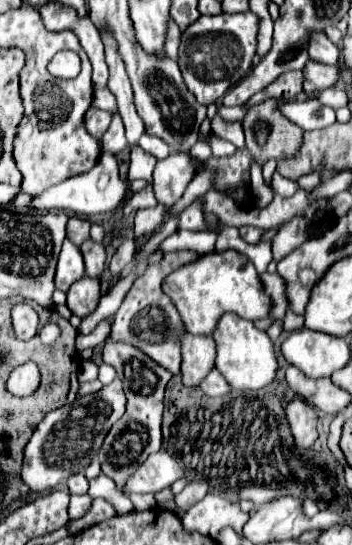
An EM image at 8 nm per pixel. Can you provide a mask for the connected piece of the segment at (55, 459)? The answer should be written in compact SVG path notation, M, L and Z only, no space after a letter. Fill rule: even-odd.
M115 379L111 385L101 387L93 395L77 397L75 403L57 407L49 411L43 421L35 427L33 437L25 445L23 451L23 467L21 467L21 479L23 483L37 493L49 491L57 487L63 479L67 481L71 495L85 495L87 493L87 479L83 473L87 465L97 457L97 451L101 449L101 443L109 429L119 421L119 417L125 411L125 393L119 379Z

